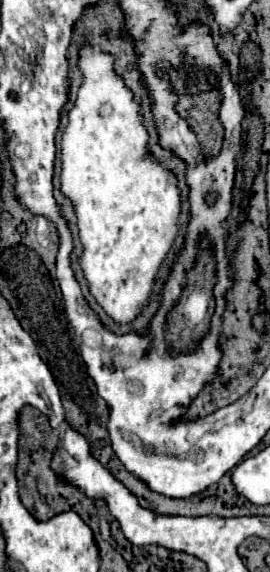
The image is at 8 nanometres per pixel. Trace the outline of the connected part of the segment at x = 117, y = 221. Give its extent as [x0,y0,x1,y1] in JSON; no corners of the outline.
[62,47,180,323]

